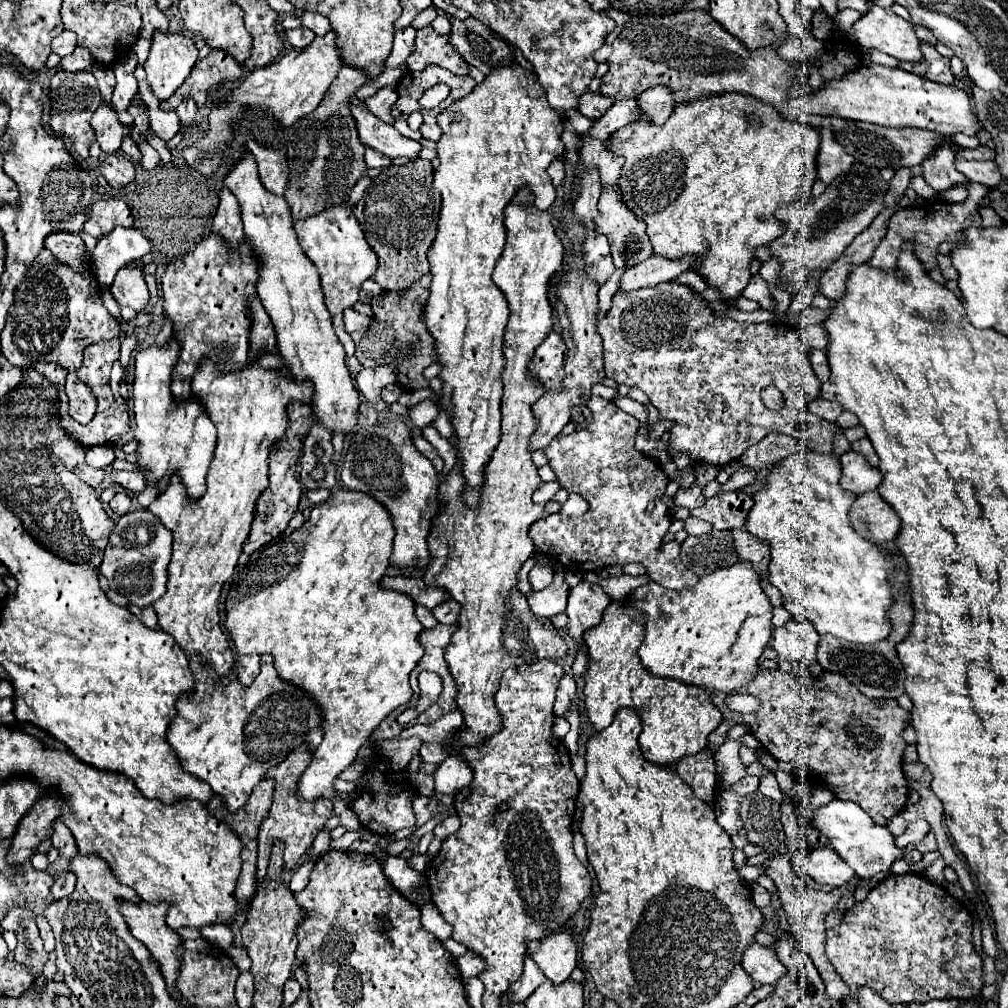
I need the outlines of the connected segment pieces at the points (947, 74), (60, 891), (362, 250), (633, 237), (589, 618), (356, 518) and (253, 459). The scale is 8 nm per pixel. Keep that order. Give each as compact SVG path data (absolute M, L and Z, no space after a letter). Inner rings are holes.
M922 43L922 53L924 53L922 63L902 63L900 67L910 73L918 73L922 77L928 77L930 81L938 81L944 85L956 83L956 75L950 69L948 57L942 57L932 45L926 45L926 43Z
M68 871L68 873L62 873L62 875L56 877L56 881L54 881L50 891L52 891L54 899L60 899L60 897L70 895L74 891L74 887L76 887L76 877Z
M350 203L334 205L334 209L326 209L326 213L318 213L314 217L306 217L294 223L294 231L298 235L298 243L306 257L316 265L320 273L320 285L326 297L326 307L332 315L332 326L340 343L346 349L346 355L354 355L354 341L345 330L342 311L346 307L354 307L358 303L358 289L362 281L376 273L376 255L370 251L370 245L364 239L364 233L352 213Z
M610 185L602 191L598 209L600 209L600 217L596 219L596 225L598 225L600 233L604 233L610 241L612 259L614 259L616 267L632 267L632 265L638 265L640 261L644 261L652 255L650 239L646 237L646 223L630 211L630 207L626 205L624 195L622 195L618 185Z
M580 581L576 587L570 587L568 593L568 635L582 641L582 633L590 627L596 627L602 621L602 611L610 605L610 597L600 585Z
M336 491L328 501L316 505L308 521L268 547L250 555L250 561L232 579L226 597L226 629L238 653L240 681L250 685L258 671L262 653L274 655L278 675L286 681L304 687L322 709L324 741L316 747L312 763L302 773L298 795L306 801L328 797L334 801L334 813L340 815L340 825L348 831L360 829L358 817L334 797L334 779L356 759L358 749L394 709L406 705L412 697L408 683L410 671L424 655L420 643L422 625L414 617L416 603L406 593L390 591L380 585L382 575L390 567L394 525L370 495L358 491Z
M262 351L240 371L222 373L218 367L214 367L214 363L210 363L210 359L202 361L192 377L192 393L204 403L210 419L216 423L218 441L210 471L206 475L206 493L198 497L198 501L190 501L190 497L186 497L186 489L182 489L182 481L178 481L178 477L172 477L168 489L150 505L150 511L174 533L174 551L166 585L168 591L162 599L154 601L152 607L156 609L160 629L170 633L188 655L202 655L216 673L228 675L234 665L234 653L226 631L218 627L218 599L224 583L234 575L242 545L250 533L250 523L254 523L256 501L260 493L266 491L270 453L274 451L274 445L286 435L290 423L286 407L292 401L310 403L314 389L312 381L298 381L290 375L288 365L280 353Z

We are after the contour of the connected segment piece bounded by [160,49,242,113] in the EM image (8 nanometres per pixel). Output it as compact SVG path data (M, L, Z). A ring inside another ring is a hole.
M212 49L202 61L198 61L192 67L190 77L184 81L178 93L174 93L170 101L162 101L160 109L166 113L174 111L178 107L178 101L182 101L182 97L194 97L196 105L202 107L206 101L208 89L218 85L222 79L236 81L240 79L240 75L242 75L242 69L234 61L234 57L230 57L228 53L222 53L222 49Z

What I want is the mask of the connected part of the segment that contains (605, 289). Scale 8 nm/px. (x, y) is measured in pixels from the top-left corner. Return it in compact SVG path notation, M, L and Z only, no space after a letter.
M616 269L616 271L612 273L612 277L600 287L600 293L598 293L598 299L600 299L598 317L602 317L602 315L608 311L610 299L612 299L612 295L618 291L618 287L620 287L620 277L622 277L626 271L628 271L628 269Z

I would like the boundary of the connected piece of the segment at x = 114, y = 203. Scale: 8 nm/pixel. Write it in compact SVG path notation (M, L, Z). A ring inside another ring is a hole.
M100 199L88 211L90 219L84 223L82 231L96 239L110 233L118 225L120 227L134 225L134 217L122 199Z

